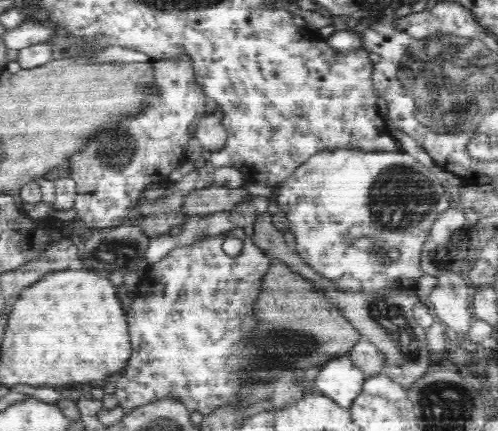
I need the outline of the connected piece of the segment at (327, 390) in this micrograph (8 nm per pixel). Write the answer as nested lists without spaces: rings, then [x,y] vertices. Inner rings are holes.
[[[348,354],[334,357],[321,365],[312,379],[317,392],[335,400],[344,408],[350,407],[367,380]]]

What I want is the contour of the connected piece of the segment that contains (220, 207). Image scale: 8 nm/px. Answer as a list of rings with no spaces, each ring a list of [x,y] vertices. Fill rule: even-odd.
[[[213,185],[202,190],[188,192],[184,194],[181,210],[190,217],[232,210],[242,203],[242,200],[248,198],[245,187],[246,185],[231,189]]]

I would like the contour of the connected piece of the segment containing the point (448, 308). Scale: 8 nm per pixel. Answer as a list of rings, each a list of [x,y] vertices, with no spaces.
[[[447,272],[436,279],[436,286],[426,300],[427,304],[444,327],[456,332],[459,340],[467,340],[474,315],[470,305],[471,287],[465,275]]]

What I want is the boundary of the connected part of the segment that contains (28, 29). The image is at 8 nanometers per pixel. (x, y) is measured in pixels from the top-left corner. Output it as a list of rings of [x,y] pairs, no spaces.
[[[26,20],[16,28],[8,29],[1,37],[7,49],[20,51],[22,48],[49,41],[57,31],[54,23],[41,24]]]

